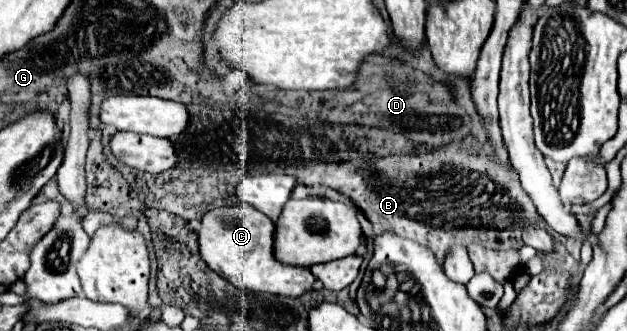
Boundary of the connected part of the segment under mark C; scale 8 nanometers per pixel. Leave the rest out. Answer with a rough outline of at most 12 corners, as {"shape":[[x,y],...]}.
{"shape":[[213,208],[199,254],[241,290],[297,298],[315,276],[275,260],[275,224]]}

